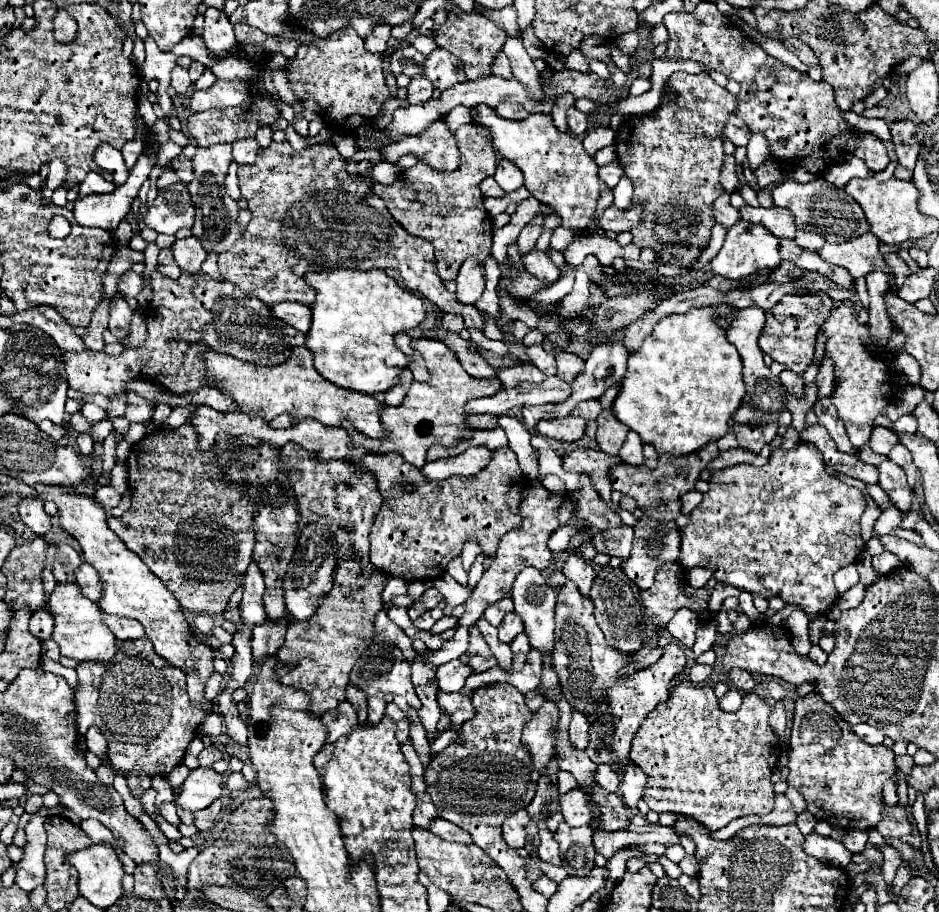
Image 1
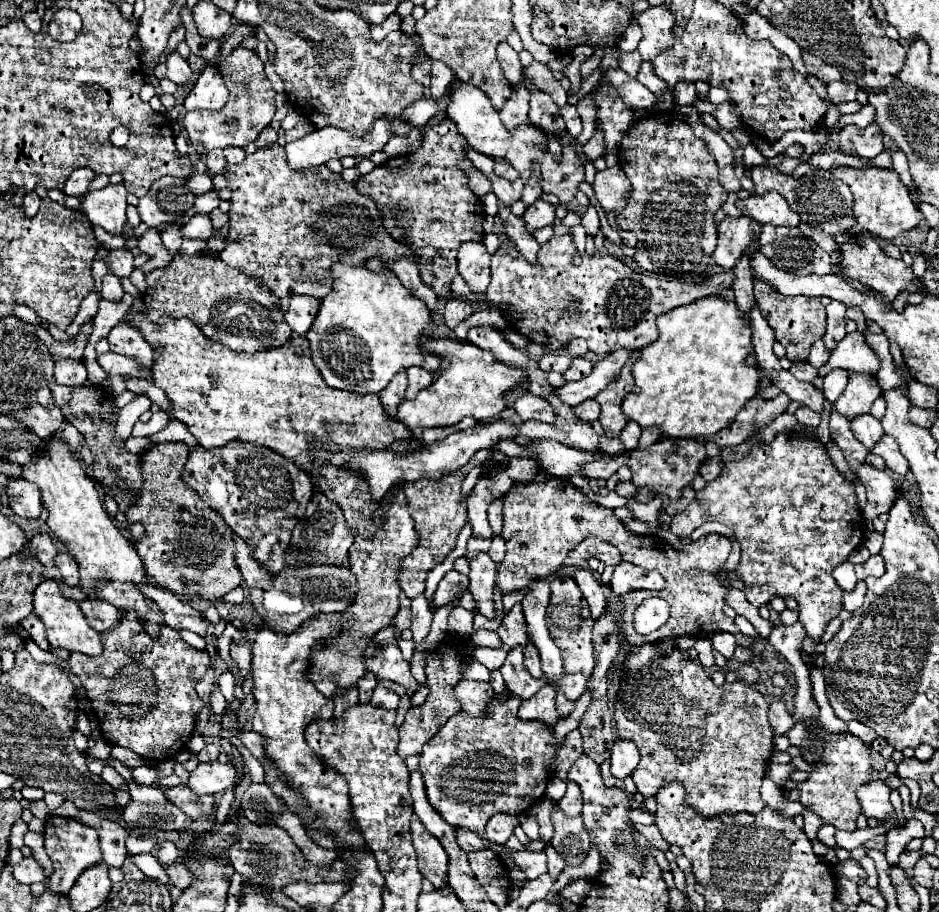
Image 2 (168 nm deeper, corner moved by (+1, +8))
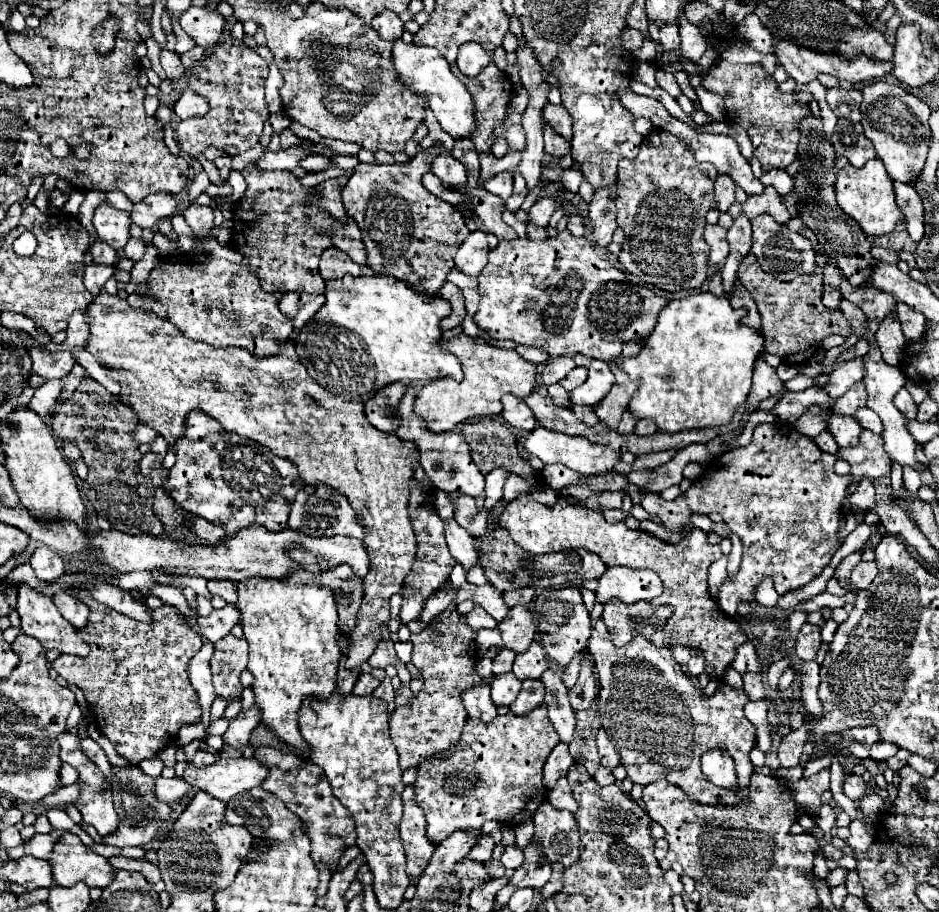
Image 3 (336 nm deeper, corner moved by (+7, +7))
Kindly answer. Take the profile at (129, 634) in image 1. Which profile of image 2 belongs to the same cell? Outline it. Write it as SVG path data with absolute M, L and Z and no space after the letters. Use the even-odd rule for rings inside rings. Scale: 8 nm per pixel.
M85 600L81 602L81 612L85 612L89 626L97 628L97 632L105 632L121 620L119 610L109 606L105 600Z

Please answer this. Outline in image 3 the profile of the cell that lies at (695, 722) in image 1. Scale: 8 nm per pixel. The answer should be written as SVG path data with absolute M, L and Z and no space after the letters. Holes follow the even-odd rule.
M597 619L595 627L591 627L587 649L595 657L599 673L601 725L635 785L667 779L703 805L739 805L747 801L749 779L755 771L749 753L755 747L757 733L743 713L749 701L743 689L719 683L713 695L705 695L673 659L671 649L655 647L641 635L625 647L615 647L603 619ZM719 745L725 745L725 751L735 761L739 789L717 787L701 773L701 755L707 749L719 749Z

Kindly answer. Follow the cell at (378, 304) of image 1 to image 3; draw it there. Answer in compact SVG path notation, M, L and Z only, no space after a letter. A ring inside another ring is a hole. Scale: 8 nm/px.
M343 275L339 279L327 281L327 301L325 305L313 315L311 327L303 327L297 333L295 347L301 363L307 367L309 375L327 391L341 397L343 401L359 401L365 403L371 399L381 387L403 381L431 381L439 377L453 377L457 381L463 379L461 363L457 357L443 347L439 347L441 331L439 321L447 317L451 307L447 301L437 297L435 301L425 301L423 295L415 293L403 281L397 281L389 275L375 275L375 277L353 277Z

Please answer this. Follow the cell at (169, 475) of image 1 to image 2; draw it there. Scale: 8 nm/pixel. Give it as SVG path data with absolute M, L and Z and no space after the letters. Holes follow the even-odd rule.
M183 442L155 444L141 456L143 490L137 504L129 508L127 520L145 526L145 538L135 542L149 578L183 600L217 600L241 586L241 572L235 564L235 544L231 530L217 512L205 506L197 492L187 488L181 478L189 448ZM149 560L149 564L145 564Z

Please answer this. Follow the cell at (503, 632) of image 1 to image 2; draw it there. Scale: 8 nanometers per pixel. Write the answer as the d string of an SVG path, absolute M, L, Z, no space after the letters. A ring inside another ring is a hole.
M515 604L515 606L505 614L501 626L497 628L497 634L499 634L501 642L507 644L509 648L529 644L529 636L527 636L527 632L525 632L525 616L523 616L521 604Z

